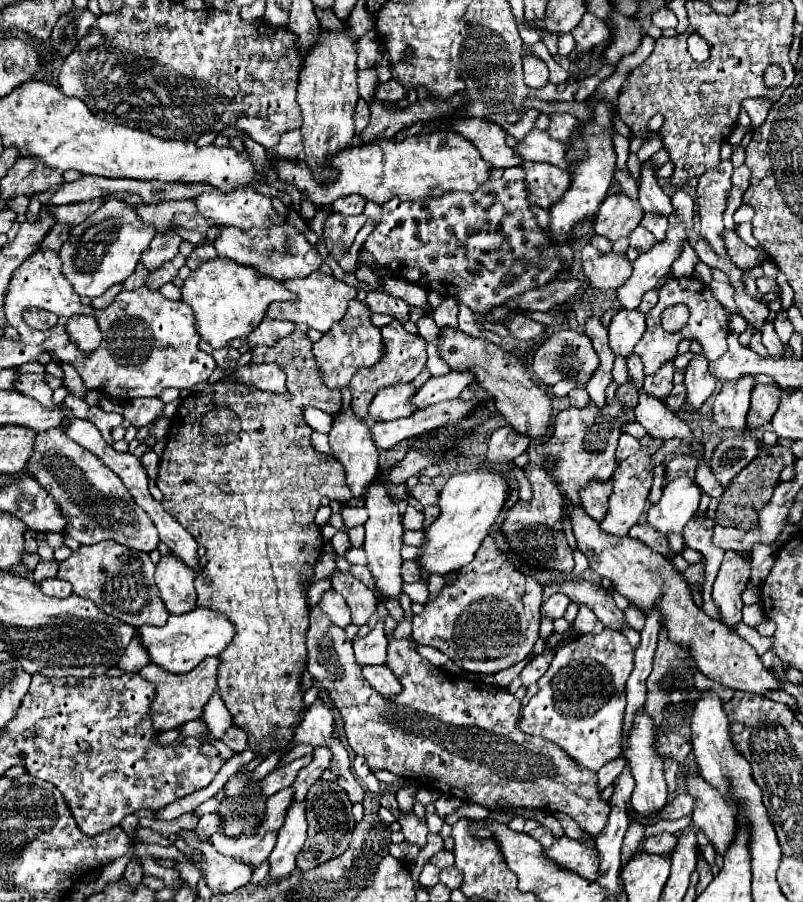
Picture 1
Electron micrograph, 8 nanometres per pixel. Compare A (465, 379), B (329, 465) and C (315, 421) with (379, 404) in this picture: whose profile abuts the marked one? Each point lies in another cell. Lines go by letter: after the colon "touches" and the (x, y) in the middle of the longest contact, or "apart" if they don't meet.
A: touches (412, 399)
B: apart
C: apart

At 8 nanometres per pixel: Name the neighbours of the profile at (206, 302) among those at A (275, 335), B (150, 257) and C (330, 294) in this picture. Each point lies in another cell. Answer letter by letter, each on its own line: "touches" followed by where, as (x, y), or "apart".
A: touches (255, 328)
B: apart
C: touches (283, 300)

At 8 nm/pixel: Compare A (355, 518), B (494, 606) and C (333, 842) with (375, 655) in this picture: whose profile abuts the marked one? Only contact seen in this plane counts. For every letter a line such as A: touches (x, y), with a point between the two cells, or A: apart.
A: apart
B: apart
C: apart

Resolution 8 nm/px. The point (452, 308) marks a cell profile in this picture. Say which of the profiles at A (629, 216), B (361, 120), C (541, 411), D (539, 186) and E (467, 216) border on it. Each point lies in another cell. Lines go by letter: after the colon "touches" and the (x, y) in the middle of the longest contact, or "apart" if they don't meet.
A: apart
B: apart
C: touches (448, 327)
D: apart
E: touches (453, 297)

